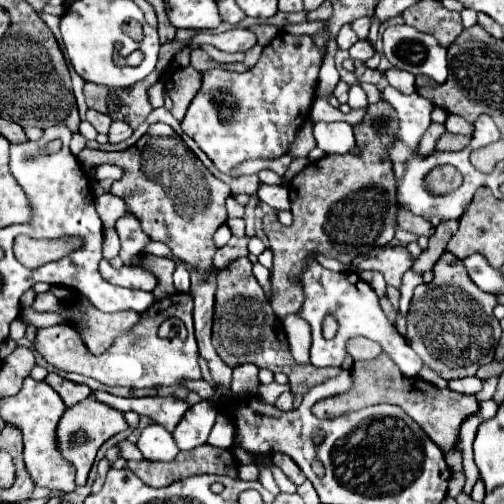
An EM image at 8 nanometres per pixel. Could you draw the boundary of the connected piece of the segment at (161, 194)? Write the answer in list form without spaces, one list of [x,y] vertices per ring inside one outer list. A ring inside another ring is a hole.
[[[154,124],[148,132],[128,150],[122,152],[104,152],[84,148],[78,154],[78,162],[82,168],[92,168],[92,164],[114,164],[124,170],[122,178],[116,180],[110,188],[112,194],[124,198],[128,202],[128,210],[140,220],[142,230],[152,238],[166,242],[172,248],[174,258],[184,260],[194,270],[190,272],[192,288],[190,296],[194,298],[194,328],[196,340],[200,348],[200,356],[208,360],[208,368],[212,374],[212,382],[216,386],[230,386],[232,368],[226,366],[212,342],[212,316],[214,316],[214,300],[216,300],[216,276],[218,270],[212,264],[216,248],[212,246],[212,234],[218,226],[226,222],[224,202],[232,196],[228,184],[212,176],[204,164],[196,158],[196,154],[184,144],[184,140],[166,124]]]

